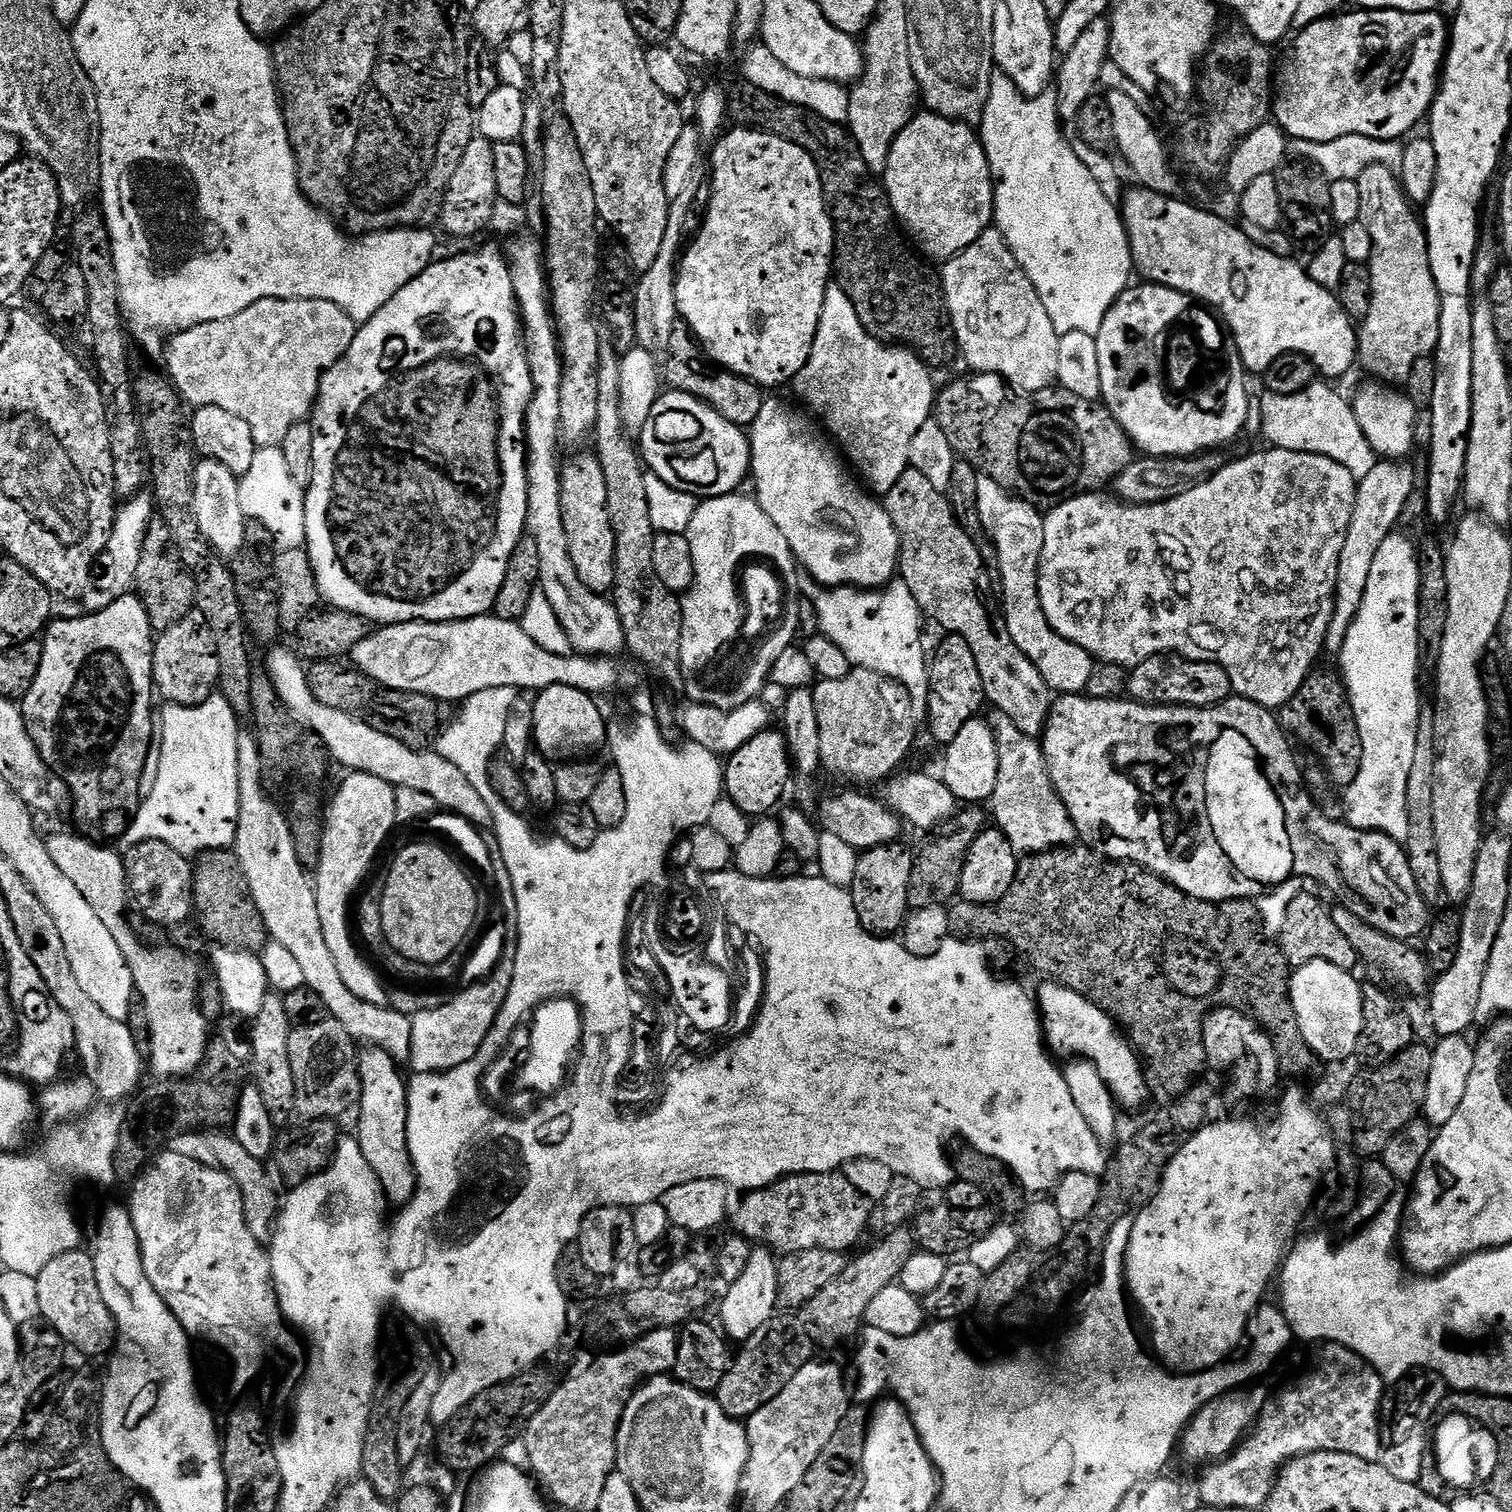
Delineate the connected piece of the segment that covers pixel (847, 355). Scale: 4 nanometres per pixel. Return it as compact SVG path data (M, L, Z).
M835 282L829 283L826 294L824 295L824 301L822 302L822 314L818 322L818 334L814 338L814 346L810 350L810 358L806 362L806 366L802 366L802 370L797 374L794 381L797 396L795 399L799 401L799 403L803 405L821 425L823 425L827 435L842 449L847 463L851 465L865 481L868 479L869 482L872 483L873 489L871 488L871 491L873 493L888 493L888 491L898 482L898 478L902 478L902 474L910 467L908 462L910 458L910 441L914 439L914 434L918 434L918 430L922 430L922 426L926 421L933 419L938 388L937 385L932 385L932 376L928 373L927 367L929 368L929 365L925 363L911 347L893 346L885 344L883 340L875 340L862 326L862 322L854 310L854 306L850 302L850 298L846 298L846 294L840 289L840 285Z

